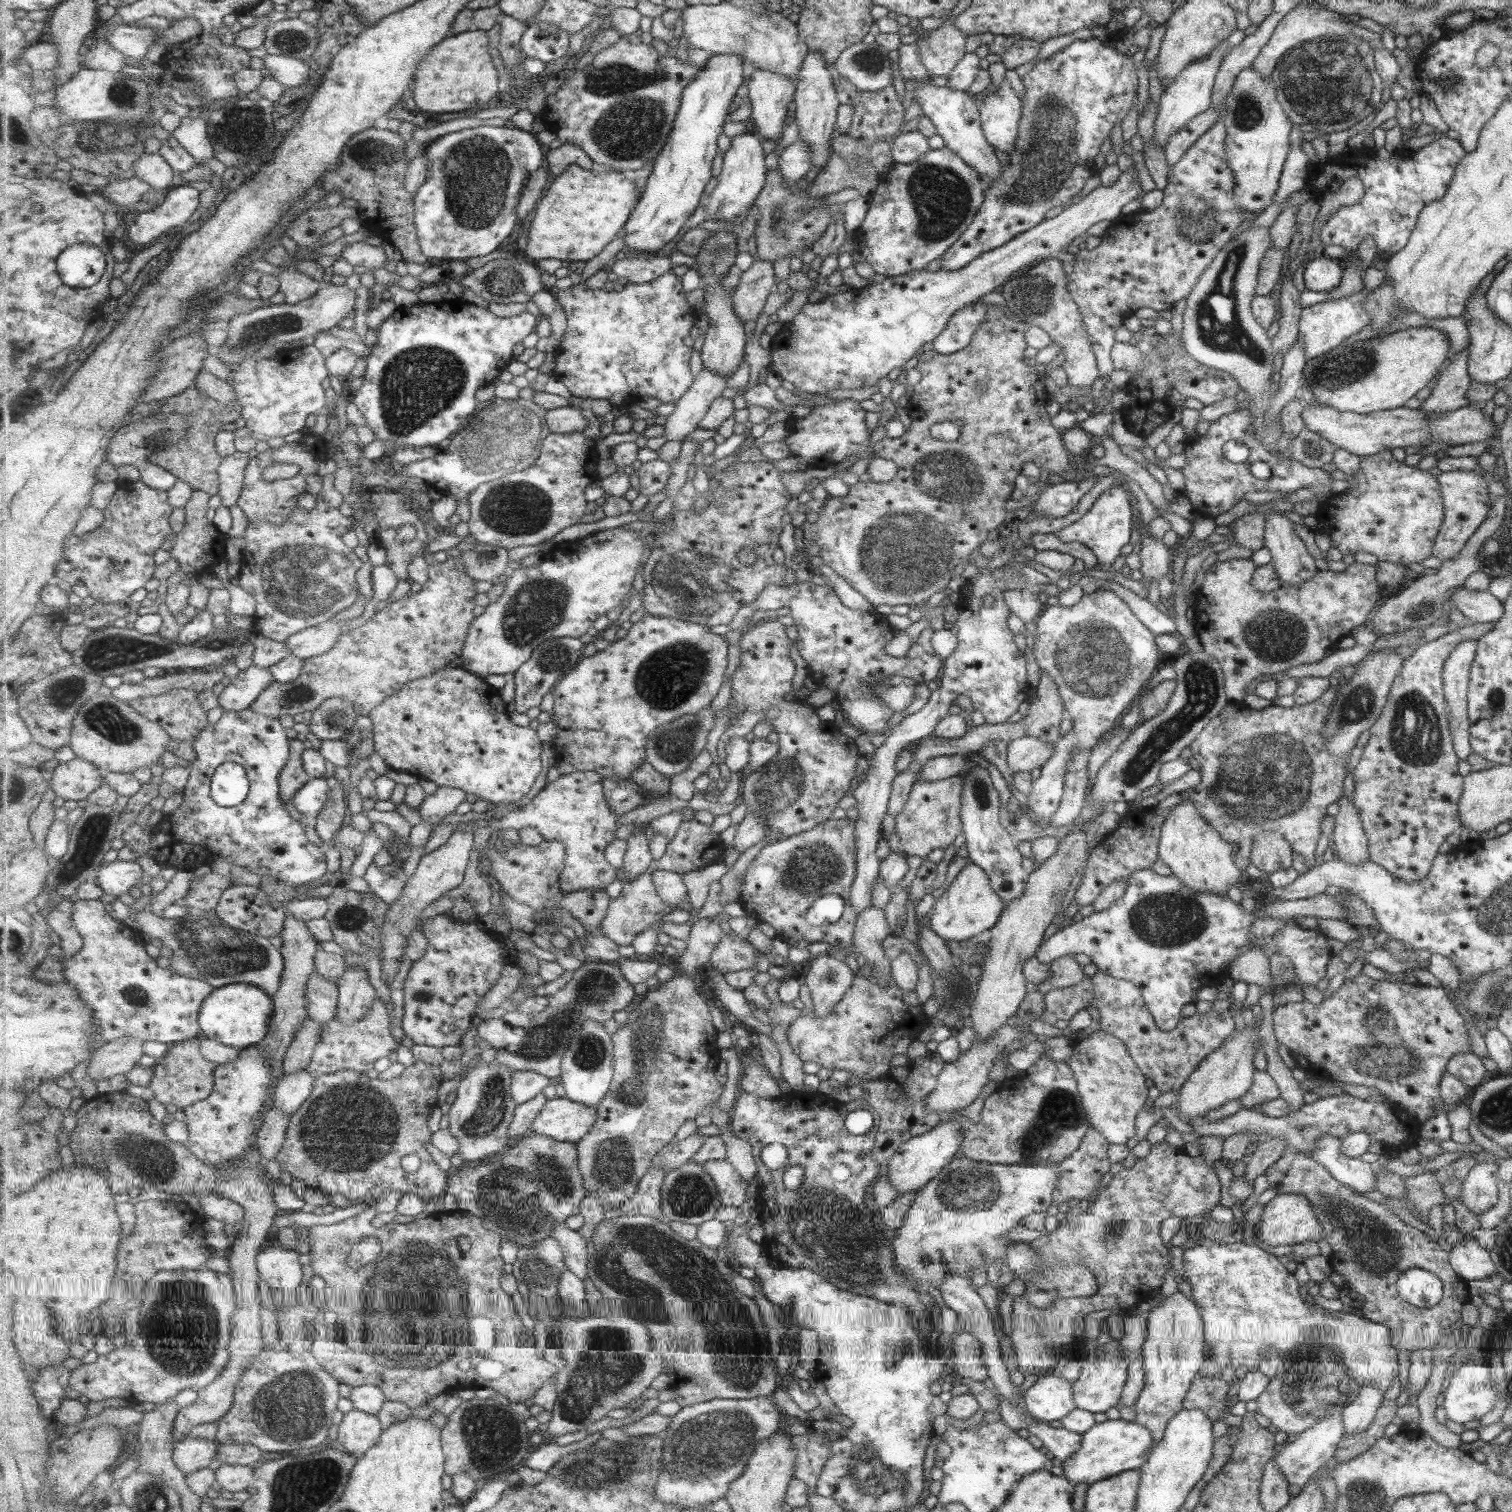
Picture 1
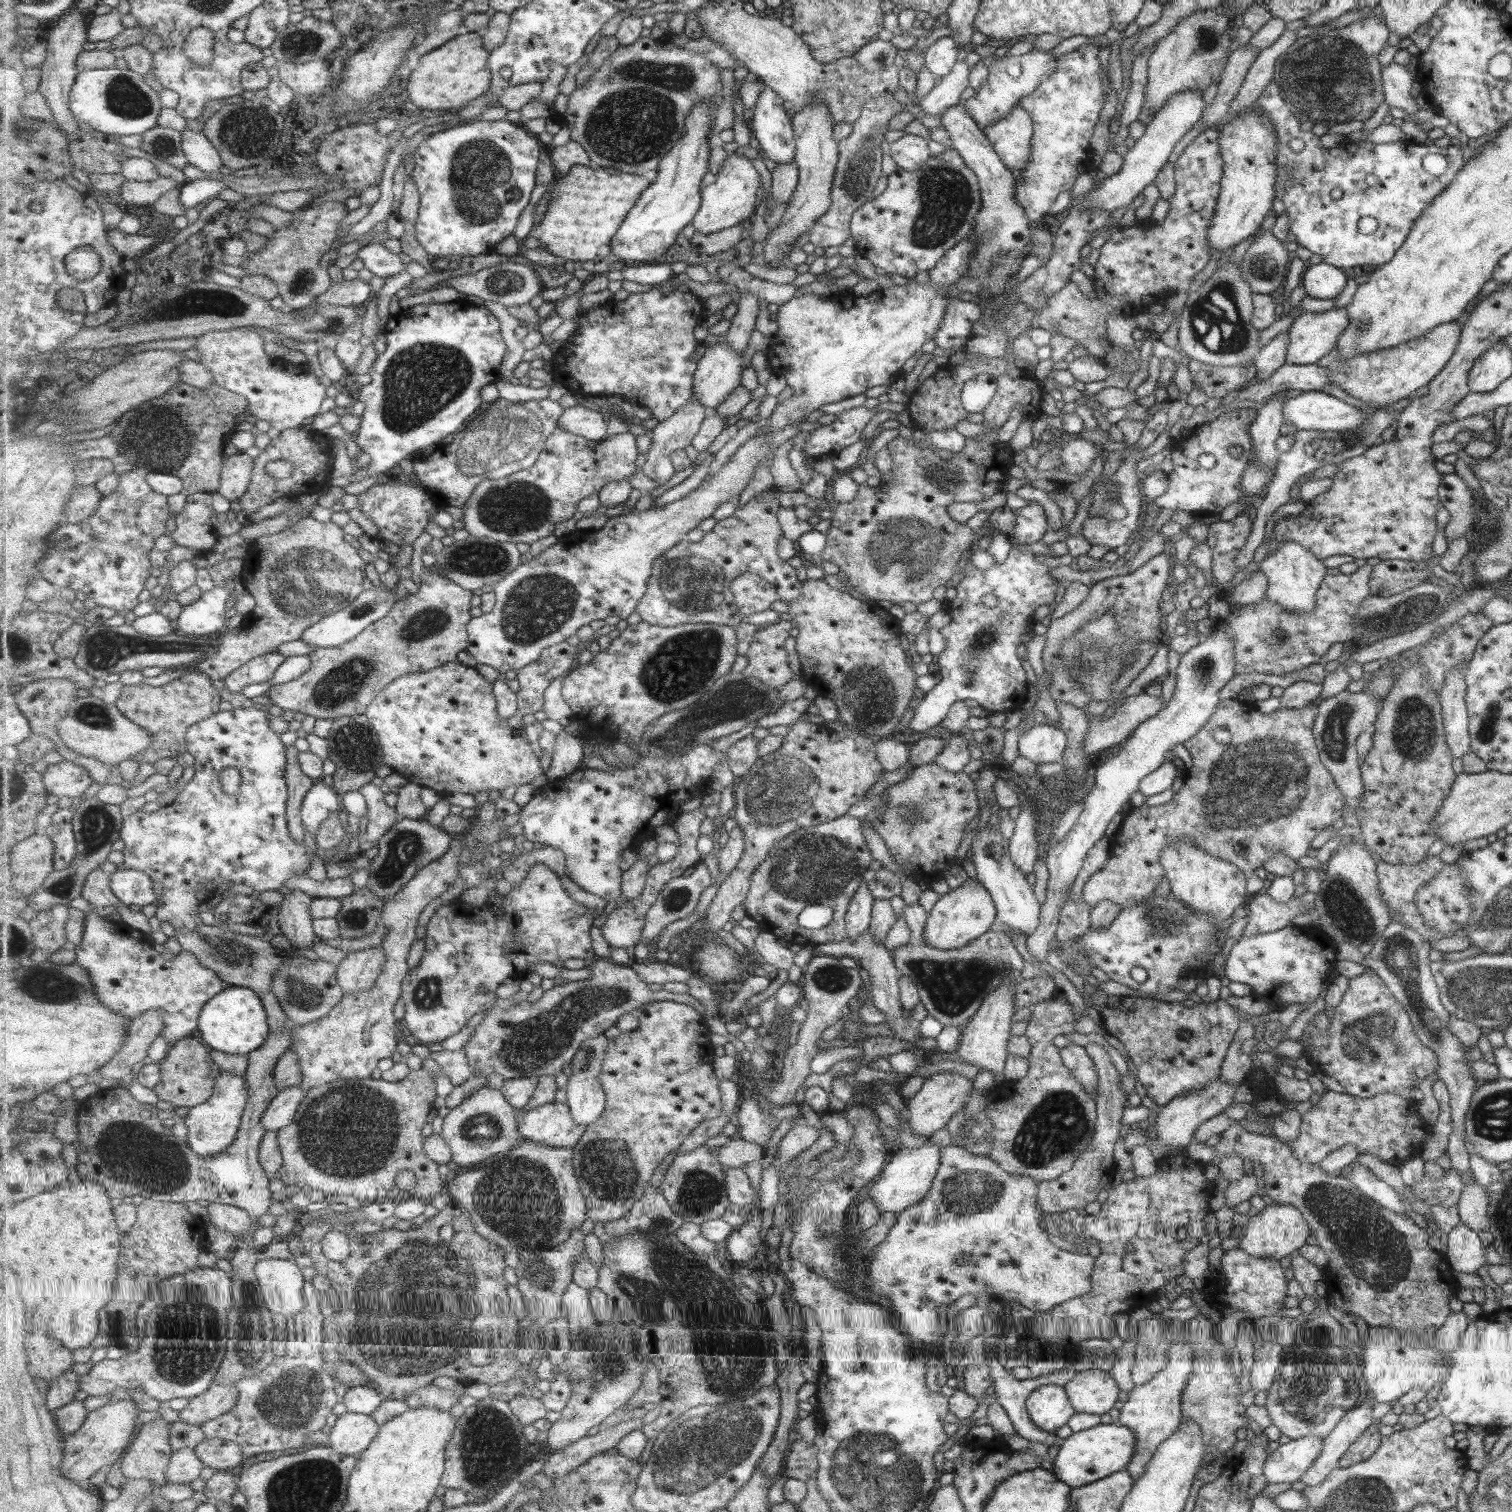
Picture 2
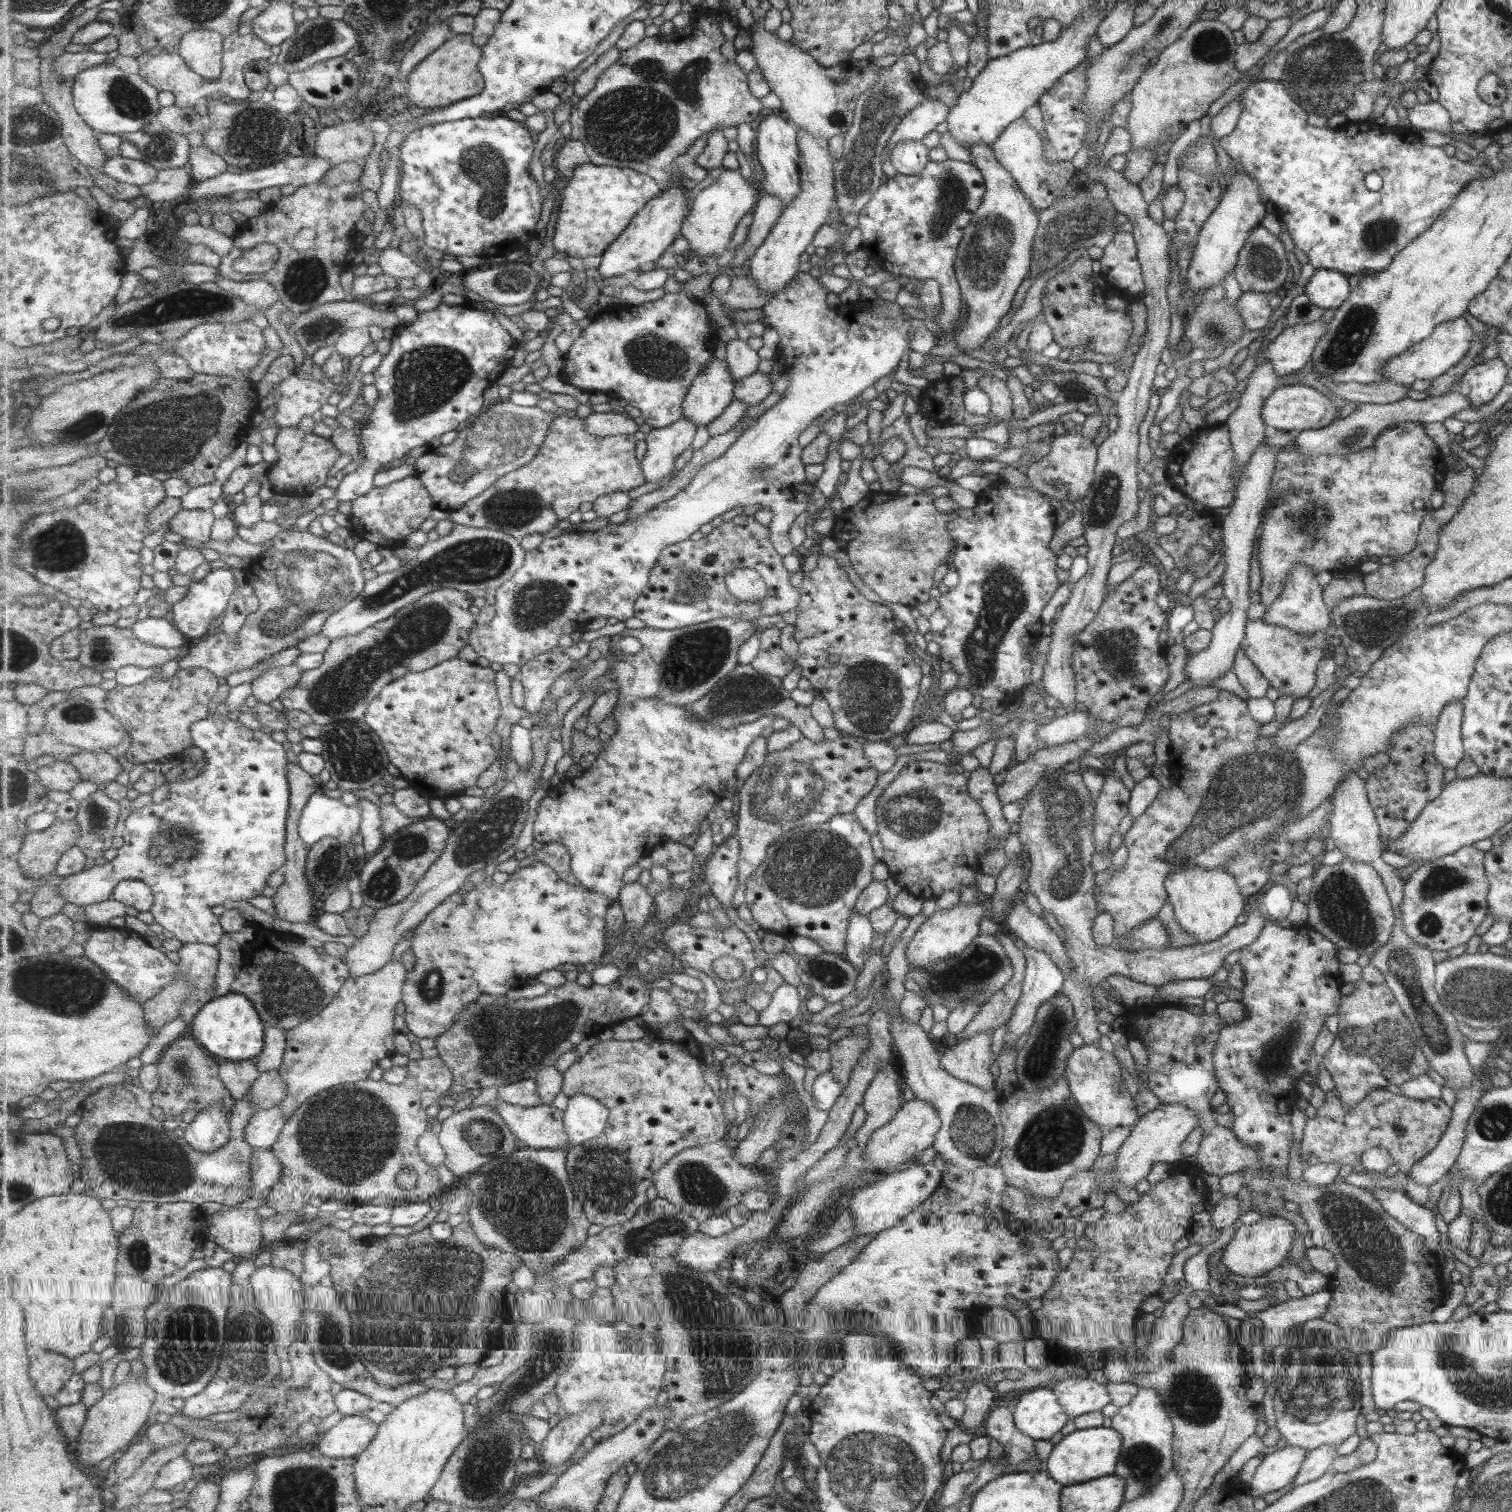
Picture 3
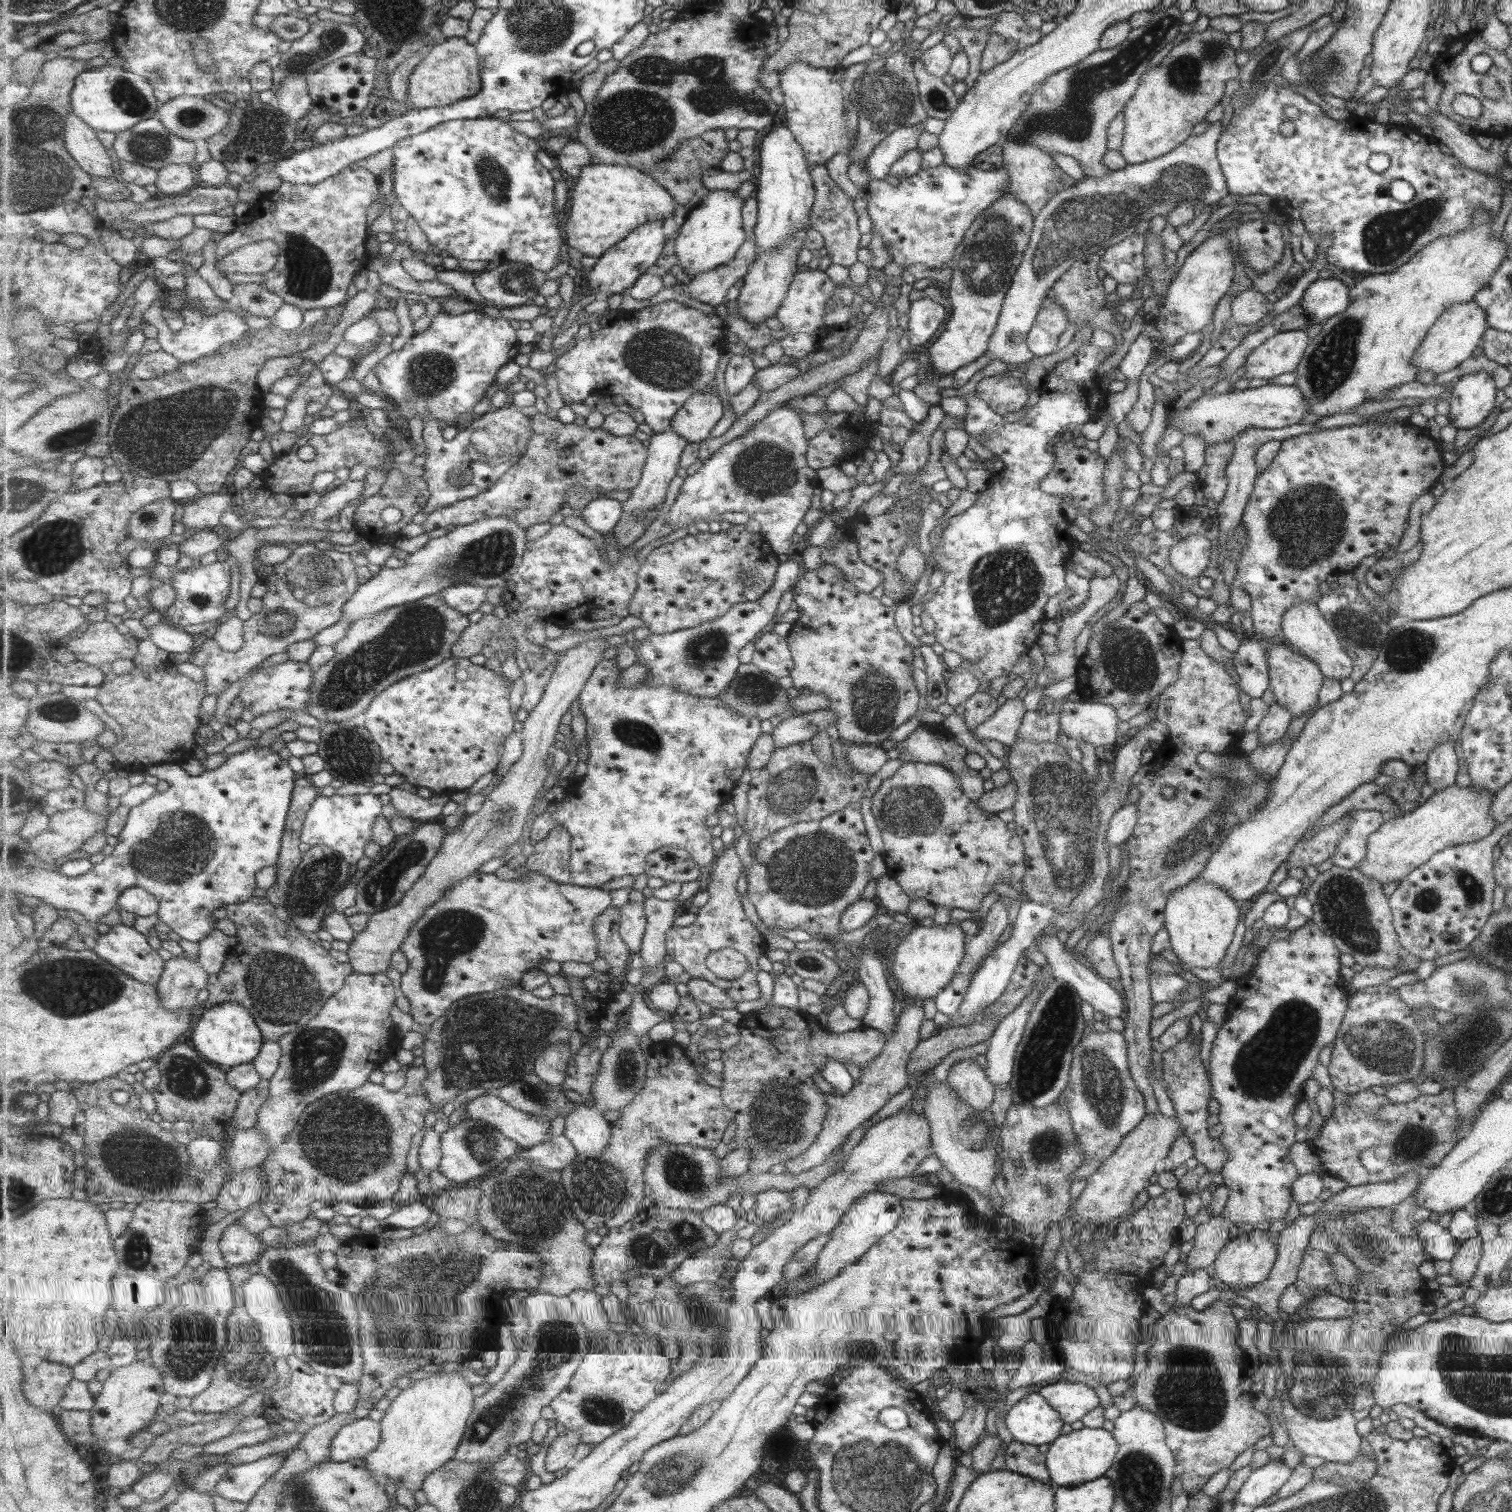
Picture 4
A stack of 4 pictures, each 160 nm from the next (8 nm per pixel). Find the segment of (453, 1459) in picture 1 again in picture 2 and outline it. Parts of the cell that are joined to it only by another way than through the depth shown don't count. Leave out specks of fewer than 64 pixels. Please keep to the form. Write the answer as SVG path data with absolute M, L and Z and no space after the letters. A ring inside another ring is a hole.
M487 1396L473 1406L466 1408L464 1415L456 1423L455 1432L445 1449L446 1471L442 1478L442 1486L447 1490L463 1489L471 1495L473 1501L486 1501L487 1498L495 1496L500 1488L507 1486L507 1482L515 1480L521 1474L521 1470L537 1457L529 1453L530 1443L523 1432L524 1424L521 1424L519 1418L511 1412L508 1401Z

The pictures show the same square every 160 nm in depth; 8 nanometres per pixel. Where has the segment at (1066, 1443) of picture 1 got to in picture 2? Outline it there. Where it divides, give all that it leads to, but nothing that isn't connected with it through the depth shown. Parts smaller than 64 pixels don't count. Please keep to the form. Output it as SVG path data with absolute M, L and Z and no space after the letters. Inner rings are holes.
M992 1340L984 1341L983 1349L986 1356L985 1365L989 1368L989 1377L992 1380L996 1401L1002 1406L1002 1409L1005 1411L1005 1414L1011 1421L1014 1432L1029 1442L1040 1442L1041 1444L1046 1444L1047 1446L1053 1444L1058 1437L1055 1435L1055 1433L1047 1432L1045 1429L1035 1426L1035 1424L1030 1421L1029 1415L1027 1414L1025 1408L1025 1401L1027 1400L1029 1393L1035 1387L1055 1383L1063 1386L1065 1382L1067 1382L1065 1372L1055 1372L1055 1374L1051 1374L1051 1376L1039 1376L1039 1378L1028 1377L1025 1382L1021 1382L1020 1380L1016 1380L1009 1371L1005 1370L999 1355L997 1342Z

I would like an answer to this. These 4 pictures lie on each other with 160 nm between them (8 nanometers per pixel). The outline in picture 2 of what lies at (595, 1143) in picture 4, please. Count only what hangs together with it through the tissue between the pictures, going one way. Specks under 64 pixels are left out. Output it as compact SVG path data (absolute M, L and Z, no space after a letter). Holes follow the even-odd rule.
M603 1035L584 1040L581 1048L572 1059L572 1075L568 1079L565 1102L572 1108L574 1119L587 1128L600 1119L607 1104L607 1095L600 1074L603 1072L604 1062L607 1060L609 1045L610 1039Z

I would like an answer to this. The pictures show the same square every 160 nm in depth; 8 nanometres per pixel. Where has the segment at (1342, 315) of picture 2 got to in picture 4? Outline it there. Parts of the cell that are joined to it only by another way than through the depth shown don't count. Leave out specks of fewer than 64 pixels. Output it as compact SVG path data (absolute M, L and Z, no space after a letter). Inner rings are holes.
M1291 330L1275 334L1246 358L1243 378L1271 379L1285 372L1295 372L1309 343L1304 331Z

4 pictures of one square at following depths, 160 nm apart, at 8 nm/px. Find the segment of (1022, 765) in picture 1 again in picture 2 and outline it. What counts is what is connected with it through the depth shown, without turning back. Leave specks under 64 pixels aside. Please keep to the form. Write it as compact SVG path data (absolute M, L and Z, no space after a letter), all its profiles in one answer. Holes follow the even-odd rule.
M1056 724L1034 725L1018 735L1019 755L1036 765L1057 763L1062 759L1067 739Z

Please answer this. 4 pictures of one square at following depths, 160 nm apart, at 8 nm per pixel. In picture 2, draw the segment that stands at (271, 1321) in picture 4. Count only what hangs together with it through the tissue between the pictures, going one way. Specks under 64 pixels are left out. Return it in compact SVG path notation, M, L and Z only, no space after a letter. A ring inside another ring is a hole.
M262 1259L257 1264L256 1276L263 1289L265 1306L273 1313L290 1318L305 1309L306 1280L295 1260Z

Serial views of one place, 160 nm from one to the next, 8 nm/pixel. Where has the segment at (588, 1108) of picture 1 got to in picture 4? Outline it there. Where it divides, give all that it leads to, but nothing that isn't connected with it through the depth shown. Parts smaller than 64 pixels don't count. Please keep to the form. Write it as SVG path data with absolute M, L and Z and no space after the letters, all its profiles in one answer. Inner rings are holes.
M479 1095L462 1105L465 1106L464 1117L487 1121L498 1131L504 1132L506 1137L518 1142L522 1151L551 1138L551 1120L523 1112L499 1095Z

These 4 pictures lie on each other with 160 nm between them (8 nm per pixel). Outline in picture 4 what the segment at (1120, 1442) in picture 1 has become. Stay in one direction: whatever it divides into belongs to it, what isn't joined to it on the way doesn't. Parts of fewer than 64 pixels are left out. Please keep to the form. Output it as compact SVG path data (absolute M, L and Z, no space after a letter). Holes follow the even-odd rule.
M1101 1428L1072 1430L1059 1435L1050 1443L1046 1456L1046 1469L1054 1487L1075 1487L1091 1480L1106 1476L1108 1468L1115 1462L1119 1444L1112 1434Z

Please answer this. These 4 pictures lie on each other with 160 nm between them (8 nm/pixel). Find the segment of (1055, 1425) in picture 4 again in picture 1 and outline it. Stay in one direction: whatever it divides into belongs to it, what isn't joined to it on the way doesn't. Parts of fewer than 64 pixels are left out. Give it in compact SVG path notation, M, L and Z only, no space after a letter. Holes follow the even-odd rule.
M1039 1376L1022 1398L1026 1412L1043 1422L1060 1421L1076 1407L1071 1384L1059 1376Z

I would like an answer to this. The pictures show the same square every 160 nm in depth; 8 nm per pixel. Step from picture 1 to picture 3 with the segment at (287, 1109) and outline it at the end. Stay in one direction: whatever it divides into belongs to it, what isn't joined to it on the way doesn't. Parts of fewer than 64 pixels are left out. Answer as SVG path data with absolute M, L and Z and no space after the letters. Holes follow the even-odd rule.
M279 1105L270 1109L261 1109L250 1120L246 1128L246 1139L256 1150L271 1149L279 1140L287 1121L286 1112L283 1112Z

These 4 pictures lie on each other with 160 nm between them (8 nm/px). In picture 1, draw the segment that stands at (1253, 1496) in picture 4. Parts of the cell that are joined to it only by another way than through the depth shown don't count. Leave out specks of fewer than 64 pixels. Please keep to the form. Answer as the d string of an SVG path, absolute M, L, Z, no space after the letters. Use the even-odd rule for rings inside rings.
M1333 1411L1328 1417L1317 1421L1312 1427L1291 1437L1287 1443L1283 1443L1282 1450L1280 1448L1280 1451L1273 1455L1274 1464L1283 1473L1288 1484L1301 1487L1308 1481L1310 1474L1323 1467L1334 1456L1337 1443L1343 1435L1342 1414L1339 1411Z

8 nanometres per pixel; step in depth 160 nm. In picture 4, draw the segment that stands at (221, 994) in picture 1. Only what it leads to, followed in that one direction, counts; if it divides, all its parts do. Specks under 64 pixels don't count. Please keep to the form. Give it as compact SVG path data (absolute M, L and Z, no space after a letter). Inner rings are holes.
M231 1001L205 1009L192 1034L194 1048L218 1066L252 1063L264 1048L264 1037L252 1012L244 1005Z

